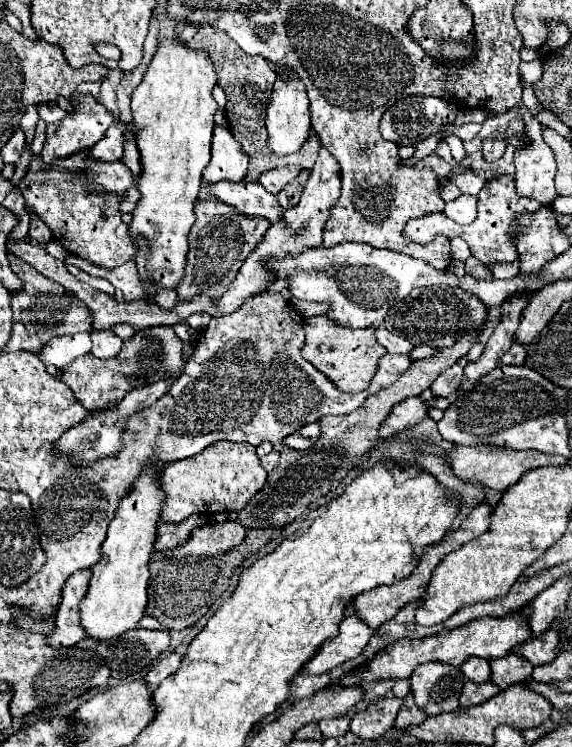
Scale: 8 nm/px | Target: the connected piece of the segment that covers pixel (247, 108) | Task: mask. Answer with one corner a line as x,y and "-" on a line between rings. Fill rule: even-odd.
204,25
198,29
198,33
190,39
190,49
206,51
218,77
218,85
228,97
228,105
224,107
224,115
228,119
232,135
238,139
238,143
244,147
244,151
250,157
250,175
254,181
262,175
262,171
270,169
272,165
272,153
268,147
268,133
264,127
264,113
266,113
266,103
270,101
270,91
276,81
276,73
270,65
268,59
264,57
250,57
246,55
234,41
224,35
222,31
216,31
210,25

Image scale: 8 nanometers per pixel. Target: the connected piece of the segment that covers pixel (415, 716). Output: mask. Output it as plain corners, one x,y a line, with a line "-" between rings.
408,695
408,697
404,699
404,705
402,705
398,717
396,717
394,727
396,727
398,731
402,731
402,729
408,729
410,725
420,725
420,723
424,723
424,719
426,719
426,713
420,711
420,709
416,707
416,703
414,703
414,697

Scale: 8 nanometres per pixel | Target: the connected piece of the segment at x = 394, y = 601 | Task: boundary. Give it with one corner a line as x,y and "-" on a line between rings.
426,551
426,555
422,555
418,567
406,579
402,579
394,585
376,587
374,591
366,591
366,593
358,595
354,599
354,611
370,627
378,629
382,623
390,621
404,605
424,597
432,571
442,561
444,555
448,555
448,553

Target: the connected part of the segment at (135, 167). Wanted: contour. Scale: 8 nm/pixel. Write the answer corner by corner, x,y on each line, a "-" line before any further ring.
124,135
124,155
122,155
122,163
132,171
134,177
138,177
140,173
140,155
138,155
138,147
132,135

